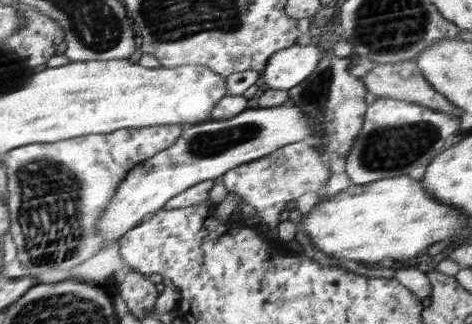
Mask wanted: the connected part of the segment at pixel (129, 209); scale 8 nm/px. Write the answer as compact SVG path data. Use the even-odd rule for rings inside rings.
M281 105L273 109L247 109L239 117L219 121L207 119L191 124L191 127L182 130L171 147L164 149L145 164L137 166L123 182L115 200L110 203L99 223L99 229L105 235L104 249L141 225L147 215L155 215L164 209L179 193L194 188L196 184L222 177L231 169L270 156L276 149L301 141L307 135L311 135L309 121L295 105Z

